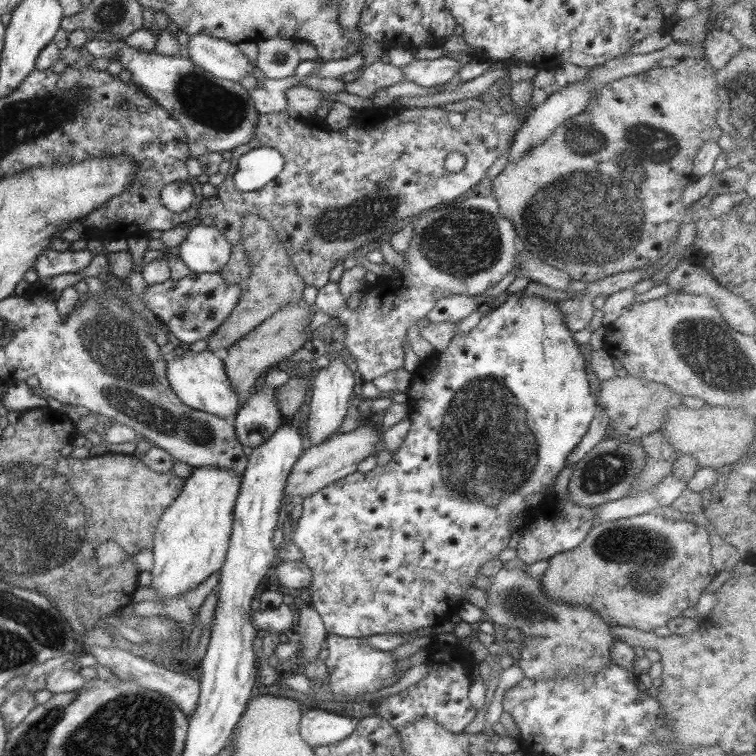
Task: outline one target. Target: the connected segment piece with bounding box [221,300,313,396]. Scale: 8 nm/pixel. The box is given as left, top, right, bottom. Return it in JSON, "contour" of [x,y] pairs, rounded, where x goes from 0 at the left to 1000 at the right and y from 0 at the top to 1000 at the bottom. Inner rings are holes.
{"contour":[[[401,397],[394,402],[378,403],[300,460],[292,468],[294,481],[308,519],[315,524],[328,521],[341,509],[353,489],[364,487],[366,480],[398,462],[403,451],[411,450],[414,435],[409,433],[409,427],[413,419],[414,410]]]}

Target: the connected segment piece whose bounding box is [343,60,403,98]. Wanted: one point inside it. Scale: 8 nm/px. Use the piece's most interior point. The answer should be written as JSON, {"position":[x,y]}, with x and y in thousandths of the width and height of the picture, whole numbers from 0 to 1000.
{"position":[501,98]}

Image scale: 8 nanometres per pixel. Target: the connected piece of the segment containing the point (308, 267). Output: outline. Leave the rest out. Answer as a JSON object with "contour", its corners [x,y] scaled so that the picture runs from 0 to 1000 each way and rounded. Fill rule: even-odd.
{"contour":[[[664,110],[649,111],[635,127],[642,144],[628,147],[618,144],[610,148],[589,147],[581,142],[546,142],[522,147],[522,160],[488,157],[481,163],[480,171],[467,164],[456,171],[438,173],[409,169],[399,159],[384,155],[377,146],[366,149],[343,151],[337,176],[332,185],[319,190],[302,202],[304,221],[296,233],[295,242],[284,247],[284,257],[266,263],[259,274],[259,287],[282,287],[280,299],[298,315],[304,324],[304,336],[300,348],[288,358],[288,365],[302,376],[319,376],[331,362],[325,337],[317,328],[317,292],[324,283],[348,288],[364,307],[370,325],[378,332],[380,340],[389,353],[392,362],[403,378],[426,381],[434,373],[438,354],[446,345],[455,344],[467,333],[489,320],[501,320],[509,316],[538,288],[554,286],[570,279],[586,267],[604,265],[612,254],[623,251],[628,243],[642,233],[642,225],[655,214],[655,210],[671,201],[677,190],[679,181],[687,172],[688,157],[694,148],[704,146],[705,140],[687,143],[680,136],[675,149],[665,148],[660,134],[665,127],[661,122]],[[352,193],[366,198],[376,209],[372,228],[348,249],[332,254],[313,251],[308,243],[308,229],[319,205],[329,198]],[[607,200],[615,208],[615,220],[607,228],[591,228],[586,213],[594,202]]]}

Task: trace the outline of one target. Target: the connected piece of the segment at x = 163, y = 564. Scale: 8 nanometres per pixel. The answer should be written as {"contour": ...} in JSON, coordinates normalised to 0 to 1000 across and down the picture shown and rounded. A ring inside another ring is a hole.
{"contour":[[[282,616],[255,619],[245,632],[237,655],[216,676],[202,705],[197,775],[205,780],[208,799],[245,786],[292,751],[303,720],[307,677],[317,638],[313,624]]]}

